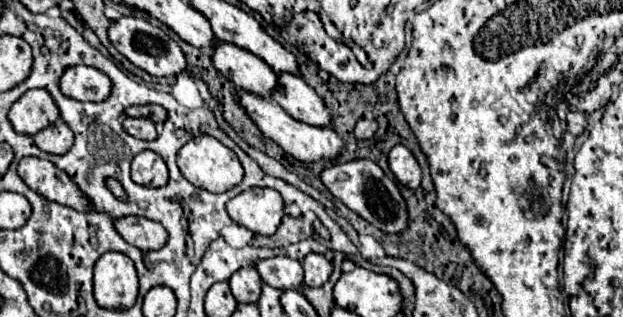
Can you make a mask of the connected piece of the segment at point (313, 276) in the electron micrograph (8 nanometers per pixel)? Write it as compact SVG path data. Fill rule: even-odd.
M308 253L302 261L302 267L304 267L304 283L308 287L324 285L332 275L332 263L318 253Z

